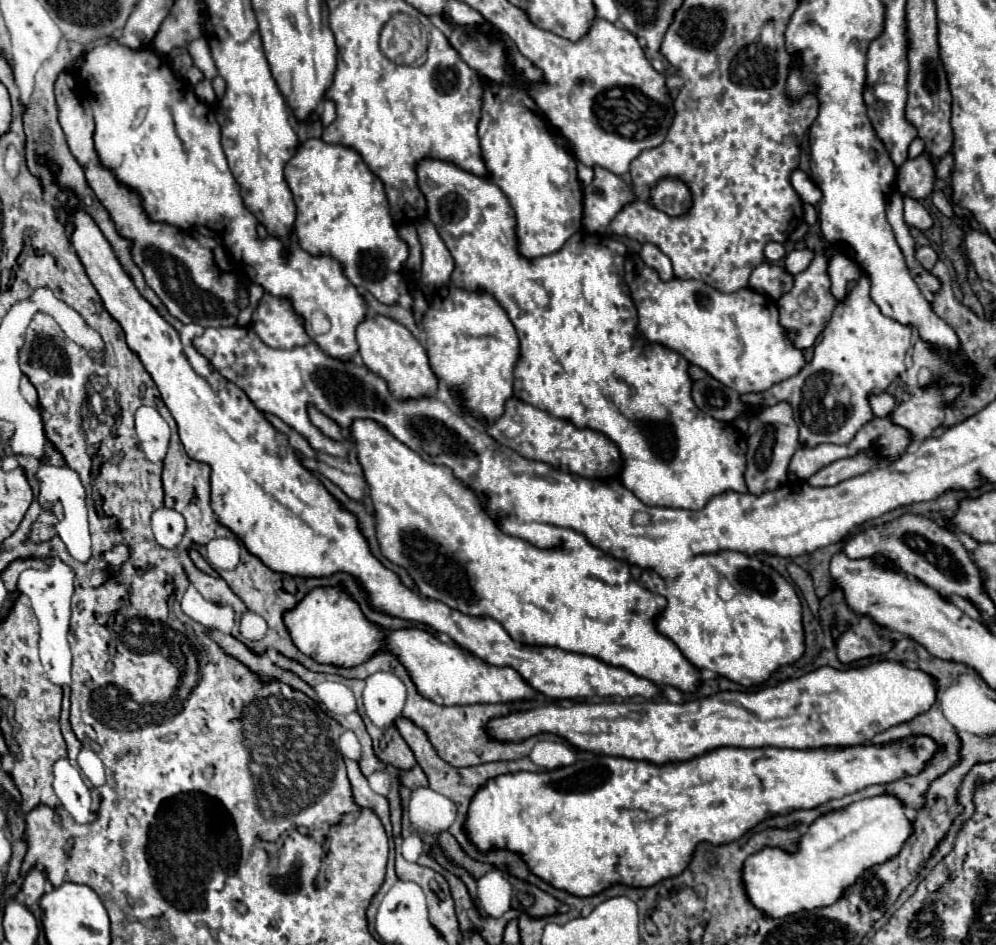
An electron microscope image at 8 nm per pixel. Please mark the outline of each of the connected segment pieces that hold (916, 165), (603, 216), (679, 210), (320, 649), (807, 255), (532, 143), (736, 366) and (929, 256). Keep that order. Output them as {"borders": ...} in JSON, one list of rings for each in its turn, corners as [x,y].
{"borders":[[[[924,151],[916,159],[908,159],[898,169],[896,187],[902,195],[910,195],[914,199],[924,199],[934,191],[934,181],[936,181],[934,163],[928,157],[928,153]]],[[[594,165],[594,179],[584,187],[584,227],[588,233],[606,233],[614,215],[634,199],[632,189],[608,169]]],[[[662,179],[650,193],[654,207],[668,215],[682,215],[692,205],[688,187],[678,179]]],[[[342,585],[336,587],[316,587],[306,593],[292,609],[284,611],[286,629],[294,645],[314,659],[316,663],[356,667],[368,661],[374,653],[392,653],[408,671],[416,691],[438,705],[470,705],[470,703],[510,703],[510,701],[530,701],[538,691],[520,677],[512,667],[494,667],[480,657],[444,643],[432,633],[420,627],[406,627],[388,631],[372,621],[368,621],[360,605],[348,595]]],[[[802,249],[802,251],[792,251],[786,255],[786,271],[790,271],[792,275],[798,275],[802,273],[810,261],[814,259],[814,251],[812,249]]],[[[488,83],[484,85],[482,101],[482,121],[478,127],[482,155],[490,179],[504,191],[516,213],[516,235],[520,241],[520,253],[528,259],[556,253],[574,233],[582,231],[582,185],[576,175],[576,159],[566,149],[556,145],[544,113],[538,109],[538,105],[534,105],[534,101],[530,101],[526,91],[500,85],[498,93],[498,85]]],[[[628,255],[626,259],[626,283],[638,309],[642,337],[684,355],[738,393],[762,393],[806,365],[802,351],[794,347],[794,333],[780,325],[776,303],[762,293],[752,289],[720,293],[692,279],[664,283],[638,255]]],[[[920,247],[920,249],[916,249],[916,259],[922,263],[924,269],[930,271],[938,257],[936,257],[936,251],[932,247]]]]}

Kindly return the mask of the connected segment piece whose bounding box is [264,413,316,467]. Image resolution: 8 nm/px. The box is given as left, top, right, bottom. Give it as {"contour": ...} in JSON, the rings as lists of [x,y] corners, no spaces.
{"contour":[[[264,413],[264,417],[280,431],[280,433],[284,433],[286,437],[288,437],[288,441],[290,441],[290,445],[294,447],[294,449],[298,449],[298,451],[302,451],[306,457],[308,457],[308,461],[306,461],[306,465],[308,467],[314,467],[314,459],[316,459],[316,453],[314,453],[314,449],[308,445],[308,441],[300,435],[300,433],[294,433],[294,429],[290,429],[286,423],[282,423],[278,417],[274,417],[272,413]]]}

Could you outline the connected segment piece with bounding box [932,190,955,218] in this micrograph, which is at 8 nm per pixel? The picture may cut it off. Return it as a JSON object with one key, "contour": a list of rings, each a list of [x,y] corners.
{"contour":[[[936,190],[932,194],[932,202],[935,207],[945,216],[954,218],[955,214],[950,200],[945,196],[941,190]]]}

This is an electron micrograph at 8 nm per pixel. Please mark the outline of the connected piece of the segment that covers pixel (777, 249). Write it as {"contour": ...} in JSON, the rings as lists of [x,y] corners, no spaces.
{"contour":[[[768,243],[764,253],[766,253],[766,259],[768,259],[768,261],[778,261],[778,259],[782,259],[782,257],[786,255],[782,243]]]}

